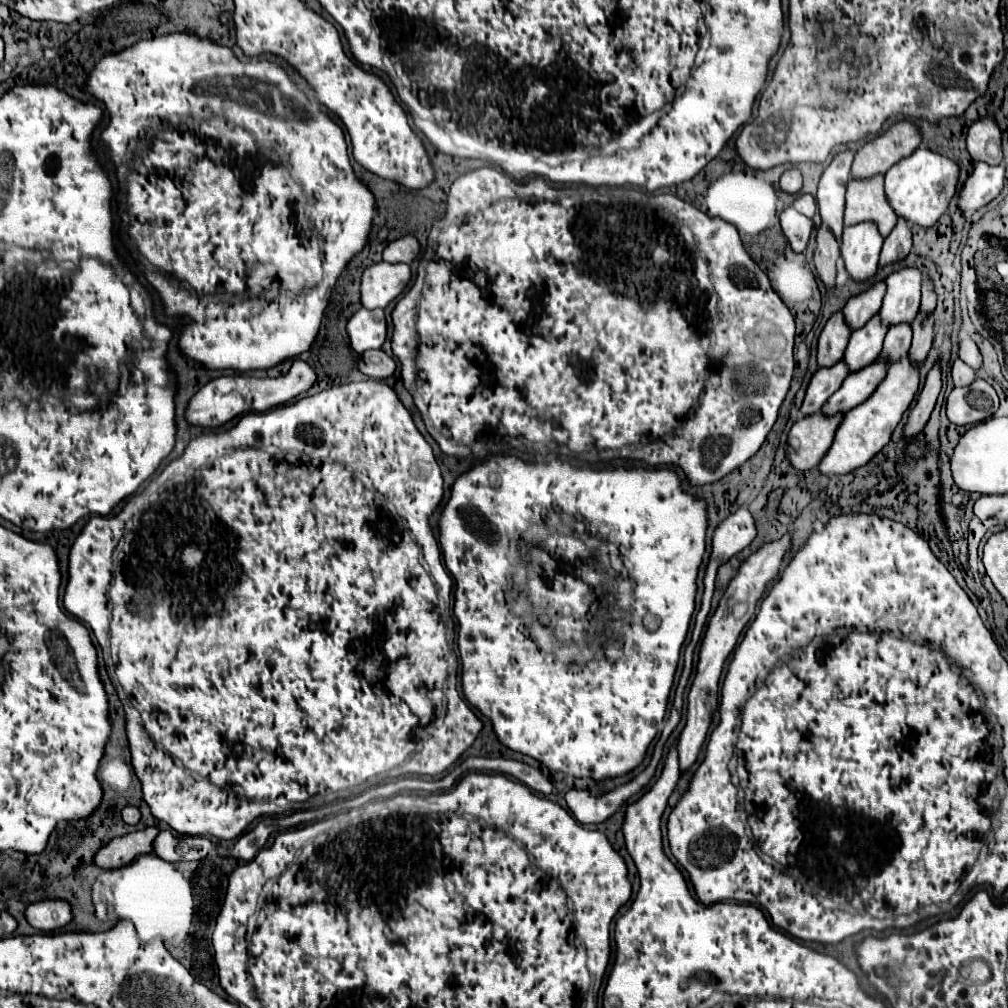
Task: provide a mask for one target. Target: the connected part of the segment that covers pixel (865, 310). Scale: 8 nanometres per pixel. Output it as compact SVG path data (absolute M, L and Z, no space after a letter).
M877 282L867 292L851 298L845 304L845 308L841 310L845 324L851 330L863 328L863 324L867 324L867 320L871 320L871 316L875 316L879 312L879 304L881 304L883 296L885 296L885 282Z

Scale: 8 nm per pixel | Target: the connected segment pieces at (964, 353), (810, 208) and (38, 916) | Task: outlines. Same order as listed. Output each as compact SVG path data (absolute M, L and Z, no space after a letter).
M961 338L959 340L959 358L969 364L973 370L977 370L981 366L981 352L977 348L977 344L971 338Z
M809 194L797 196L797 200L795 200L793 208L795 208L797 212L801 212L803 216L807 216L807 218L813 218L813 214L817 212L817 208L815 208L815 198L813 198L813 196L809 196Z
M43 900L29 904L25 910L25 920L43 932L57 930L71 920L71 906L65 900Z

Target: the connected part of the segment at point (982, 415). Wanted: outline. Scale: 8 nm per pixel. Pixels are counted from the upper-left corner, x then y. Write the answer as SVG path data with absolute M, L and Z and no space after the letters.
M975 378L969 386L953 388L947 396L947 418L957 426L983 422L993 416L997 408L997 392L981 378Z

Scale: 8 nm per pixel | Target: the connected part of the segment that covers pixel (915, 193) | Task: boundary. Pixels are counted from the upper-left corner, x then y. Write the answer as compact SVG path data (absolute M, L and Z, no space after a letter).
M917 148L911 156L903 158L885 172L885 198L897 218L903 218L909 226L929 228L945 214L951 198L955 196L957 176L959 166L955 160L935 154L927 148Z

